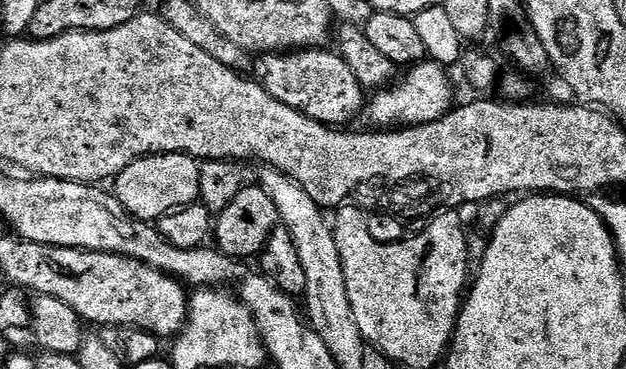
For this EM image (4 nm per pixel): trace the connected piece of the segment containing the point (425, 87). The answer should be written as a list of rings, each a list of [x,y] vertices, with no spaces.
[[[429,59],[405,70],[402,78],[379,88],[375,97],[369,98],[364,109],[364,117],[371,121],[371,126],[382,131],[389,131],[395,127],[409,127],[423,125],[441,119],[450,112],[454,100],[451,89],[451,78],[446,78],[447,70],[436,61]]]

